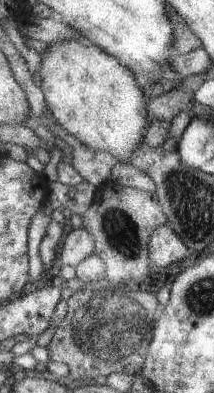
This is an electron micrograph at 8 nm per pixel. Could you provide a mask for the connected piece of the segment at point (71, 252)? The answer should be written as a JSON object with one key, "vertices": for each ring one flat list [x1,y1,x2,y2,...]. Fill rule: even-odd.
{"vertices":[[85,227,71,230,64,240,59,260,60,267,73,265,77,267,82,261,96,253,96,239]]}

